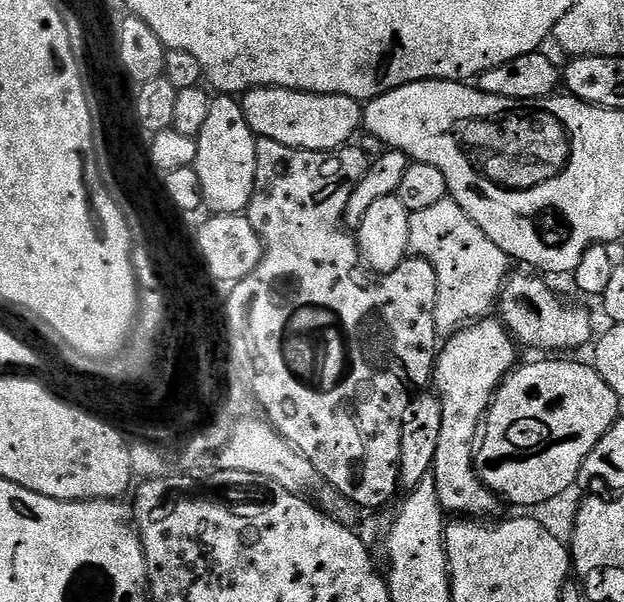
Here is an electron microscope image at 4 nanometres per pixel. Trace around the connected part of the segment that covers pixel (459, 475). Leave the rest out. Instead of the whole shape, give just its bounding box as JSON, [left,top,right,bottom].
[432,319,519,518]

